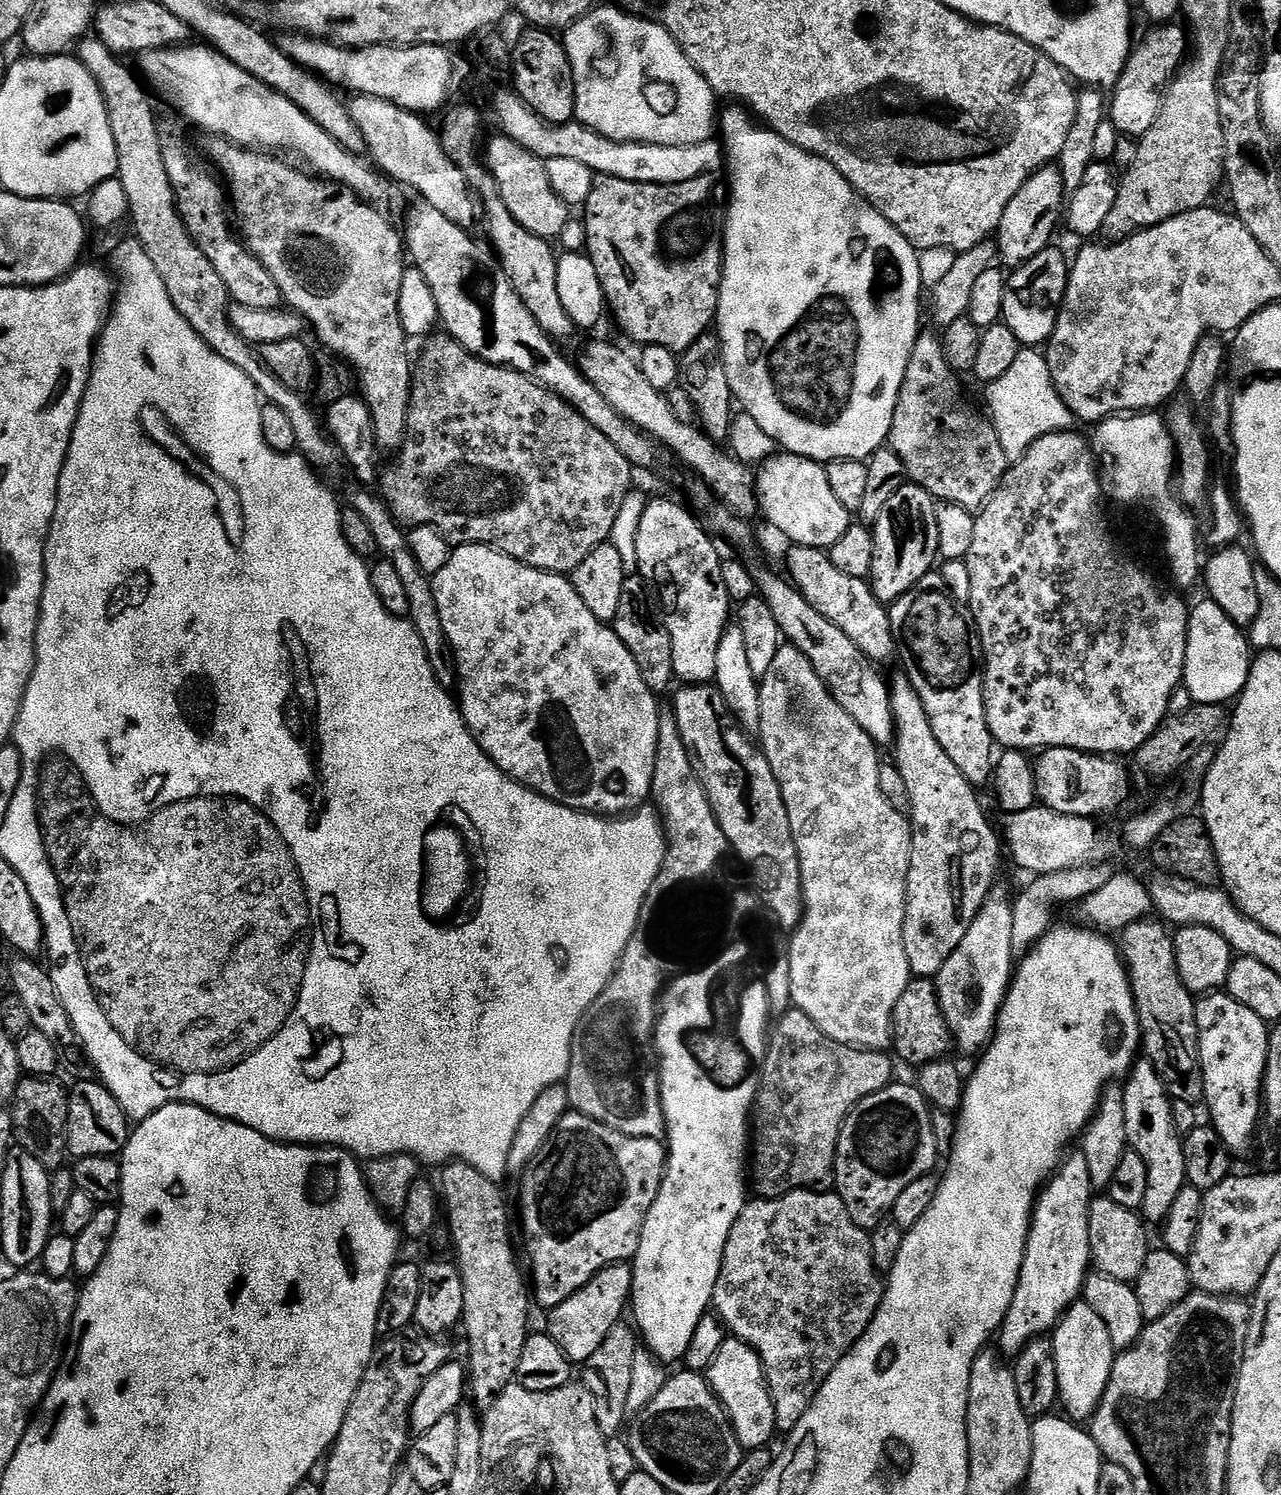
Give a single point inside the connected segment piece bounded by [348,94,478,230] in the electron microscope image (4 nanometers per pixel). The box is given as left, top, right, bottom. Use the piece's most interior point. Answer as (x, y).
(403, 146)

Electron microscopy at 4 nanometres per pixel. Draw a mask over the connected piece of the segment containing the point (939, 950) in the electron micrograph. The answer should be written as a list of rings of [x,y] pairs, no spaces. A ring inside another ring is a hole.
[[[903,674],[891,677],[890,691],[892,716],[896,720],[894,763],[902,774],[902,782],[906,782],[911,804],[908,817],[912,825],[912,849],[904,923],[906,962],[910,962],[913,977],[935,978],[942,970],[946,958],[950,958],[950,954],[958,950],[958,942],[966,938],[966,930],[970,930],[978,910],[982,910],[982,906],[997,887],[996,875],[1000,872],[1002,846],[998,841],[997,831],[995,834],[980,804],[977,789],[970,782],[966,782],[962,774],[958,774],[954,762],[950,762],[950,758],[946,758],[946,754],[941,752],[938,738],[934,738],[934,730],[930,730],[930,718],[922,706],[922,698],[918,698],[908,677]]]

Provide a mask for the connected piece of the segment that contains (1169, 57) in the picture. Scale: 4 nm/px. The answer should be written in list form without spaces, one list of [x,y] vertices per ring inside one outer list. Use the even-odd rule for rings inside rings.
[[[1164,22],[1153,28],[1156,28],[1153,32],[1145,34],[1144,44],[1137,43],[1128,53],[1126,66],[1110,92],[1106,116],[1121,136],[1139,138],[1154,126],[1164,93],[1168,91],[1173,76],[1180,71],[1190,48],[1189,33],[1183,27],[1180,29],[1176,22]]]

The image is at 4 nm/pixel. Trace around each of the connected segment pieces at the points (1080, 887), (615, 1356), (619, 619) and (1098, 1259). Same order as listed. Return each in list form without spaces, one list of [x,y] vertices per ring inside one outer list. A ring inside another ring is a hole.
[[[1098,862],[1093,864],[1082,864],[1080,867],[1072,867],[1070,870],[1054,871],[1048,875],[1033,877],[1033,880],[1026,888],[1025,892],[1019,894],[1018,898],[1013,899],[1012,913],[1013,919],[1013,947],[1014,953],[1026,954],[1031,951],[1033,945],[1039,943],[1041,937],[1045,935],[1047,931],[1051,929],[1053,925],[1052,918],[1054,916],[1054,910],[1052,906],[1056,904],[1068,904],[1070,902],[1077,903],[1084,900],[1090,894],[1096,890],[1102,889],[1106,886],[1107,882],[1110,882],[1110,878],[1116,874],[1115,868],[1106,864],[1107,862]]]
[[[621,1322],[606,1334],[602,1346],[582,1366],[582,1383],[594,1398],[594,1418],[598,1418],[598,1430],[606,1438],[616,1438],[625,1427],[629,1410],[626,1397],[630,1391],[631,1374],[634,1367],[634,1354],[638,1347],[638,1332],[631,1323]],[[625,1418],[625,1420],[624,1420]],[[621,1427],[621,1428],[620,1428]]]
[[[625,579],[614,627],[618,638],[622,638],[622,646],[626,646],[630,654],[634,654],[634,662],[638,662],[638,670],[642,673],[642,682],[646,682],[652,692],[663,694],[676,680],[674,650],[670,646],[670,634],[664,628],[663,619],[654,611],[653,601],[645,589],[643,580]]]
[[[1100,1194],[1093,1199],[1088,1217],[1090,1250],[1095,1271],[1132,1284],[1138,1278],[1138,1274],[1142,1274],[1142,1265],[1146,1263],[1150,1251],[1147,1232],[1149,1229],[1141,1213],[1126,1206],[1118,1206],[1118,1202],[1114,1202],[1107,1194]]]

